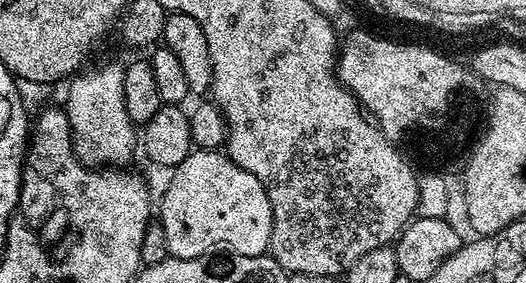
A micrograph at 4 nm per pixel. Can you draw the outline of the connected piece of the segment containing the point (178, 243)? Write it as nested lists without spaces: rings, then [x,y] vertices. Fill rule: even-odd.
[[[193,148],[171,173],[164,198],[158,201],[158,223],[166,231],[166,247],[171,256],[194,259],[220,250],[263,257],[269,252],[272,243],[270,199],[262,183],[250,171],[231,161],[227,152]]]

